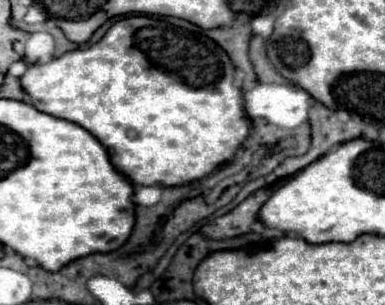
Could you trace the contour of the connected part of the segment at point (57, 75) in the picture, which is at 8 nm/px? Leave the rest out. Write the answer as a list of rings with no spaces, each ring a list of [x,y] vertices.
[[[128,16],[124,20],[114,22],[108,32],[102,36],[100,42],[88,46],[88,48],[76,48],[70,50],[66,54],[62,54],[60,58],[54,58],[46,64],[30,64],[24,72],[24,76],[20,76],[20,84],[24,88],[24,92],[34,100],[32,106],[40,112],[46,112],[50,116],[74,122],[82,128],[86,128],[108,152],[110,162],[114,166],[114,170],[118,170],[122,176],[126,176],[132,184],[140,184],[140,186],[180,186],[192,180],[200,180],[208,174],[214,174],[226,160],[230,160],[230,156],[242,146],[242,142],[248,138],[250,134],[250,120],[244,116],[244,106],[242,106],[242,92],[240,88],[236,88],[232,84],[234,80],[234,64],[230,62],[228,54],[218,48],[216,42],[212,42],[210,38],[206,38],[204,34],[196,34],[196,32],[188,32],[184,28],[176,28],[168,22],[164,22],[158,16]]]

